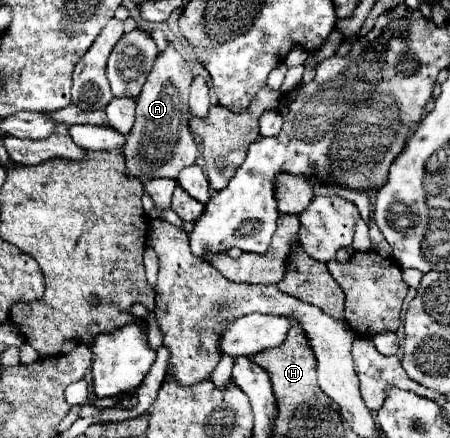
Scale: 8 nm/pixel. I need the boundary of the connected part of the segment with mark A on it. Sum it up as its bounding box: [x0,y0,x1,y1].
[125,42,199,180]

